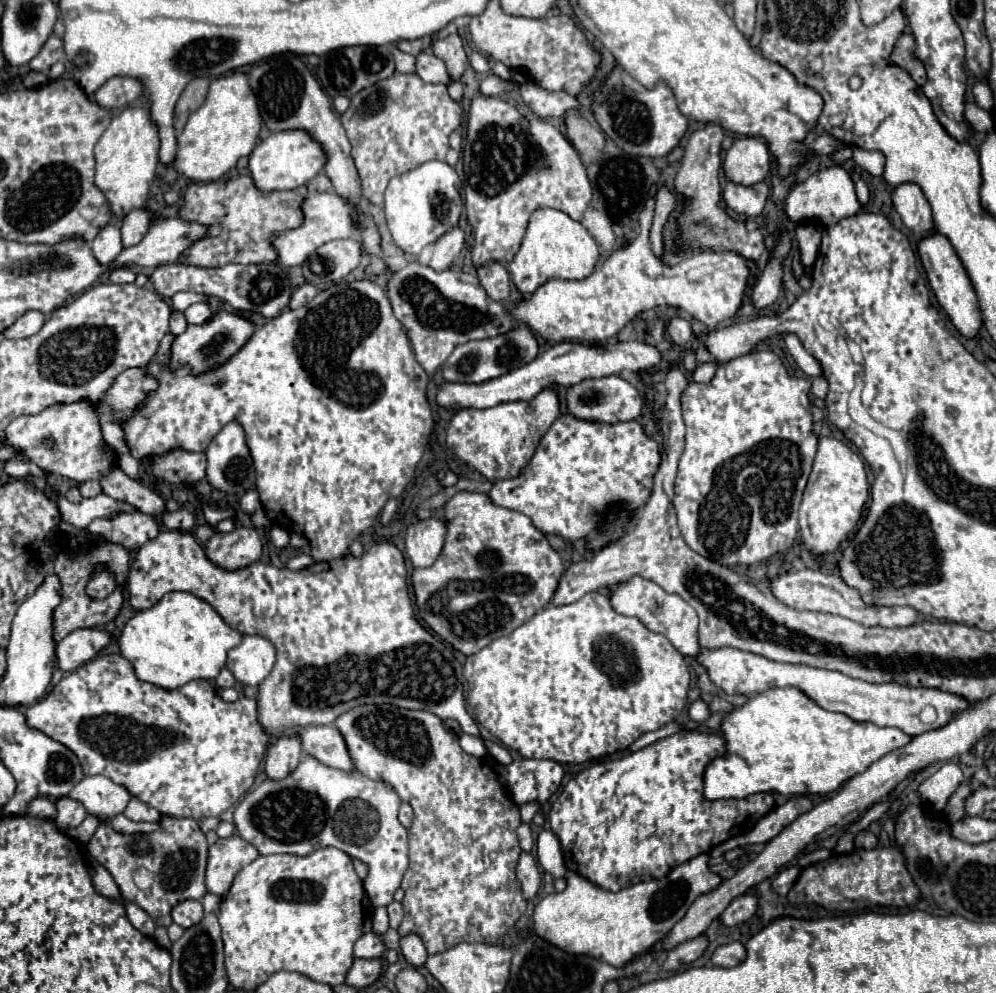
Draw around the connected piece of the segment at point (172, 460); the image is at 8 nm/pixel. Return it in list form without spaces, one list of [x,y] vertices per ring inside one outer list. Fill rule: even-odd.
[[[171,448],[161,456],[143,458],[143,468],[149,476],[165,480],[169,484],[197,484],[205,478],[205,452],[187,452],[183,448]]]

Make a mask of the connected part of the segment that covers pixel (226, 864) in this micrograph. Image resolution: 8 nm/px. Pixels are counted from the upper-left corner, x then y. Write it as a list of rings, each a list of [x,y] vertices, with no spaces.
[[[239,836],[219,838],[213,846],[209,846],[205,876],[207,890],[211,894],[223,896],[231,888],[235,874],[247,864],[251,864],[257,856],[259,852]]]

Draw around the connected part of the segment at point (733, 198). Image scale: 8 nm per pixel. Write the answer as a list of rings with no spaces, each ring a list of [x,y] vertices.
[[[727,182],[723,190],[723,198],[729,208],[733,208],[739,214],[757,216],[761,214],[765,200],[769,196],[769,186],[765,182],[757,182],[753,186],[743,186],[735,182]]]

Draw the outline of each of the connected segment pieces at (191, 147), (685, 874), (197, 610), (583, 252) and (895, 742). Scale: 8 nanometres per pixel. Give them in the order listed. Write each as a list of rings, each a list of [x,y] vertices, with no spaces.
[[[229,72],[211,80],[205,104],[195,110],[185,130],[177,138],[177,158],[173,166],[179,174],[185,174],[195,182],[211,182],[225,176],[235,168],[237,160],[249,156],[257,144],[261,130],[261,114],[257,108],[257,98],[249,88],[247,76],[243,72]]]
[[[709,854],[695,856],[685,864],[679,864],[661,880],[647,880],[619,892],[597,888],[575,872],[567,872],[567,888],[545,896],[533,910],[533,924],[529,932],[537,932],[549,944],[561,948],[567,954],[587,954],[601,958],[611,966],[623,966],[631,958],[647,952],[657,940],[665,938],[669,930],[679,922],[693,900],[713,888],[723,878],[709,870]]]
[[[169,592],[153,608],[137,612],[125,624],[119,648],[133,664],[139,680],[169,690],[197,678],[215,680],[227,662],[227,652],[241,640],[243,634],[225,624],[205,600],[189,592]]]
[[[539,208],[531,214],[521,248],[509,264],[509,274],[521,294],[535,292],[537,286],[551,278],[583,280],[587,278],[599,260],[599,246],[587,228],[573,220],[569,214],[555,208]]]
[[[771,688],[757,694],[725,718],[721,732],[727,740],[727,756],[715,758],[705,770],[705,796],[709,800],[745,798],[755,792],[829,794],[857,772],[865,772],[871,762],[913,740],[899,728],[881,728],[877,724],[857,722],[841,712],[829,712],[819,704],[813,704],[813,700],[809,700],[799,688]]]

